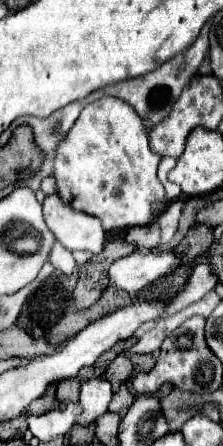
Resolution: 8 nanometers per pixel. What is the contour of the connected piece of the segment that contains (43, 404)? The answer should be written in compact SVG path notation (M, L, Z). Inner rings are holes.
M51 384L43 396L39 396L37 400L33 400L33 404L27 408L29 414L43 414L43 412L49 412L53 408L59 406L59 400L55 398L55 388L57 384Z

